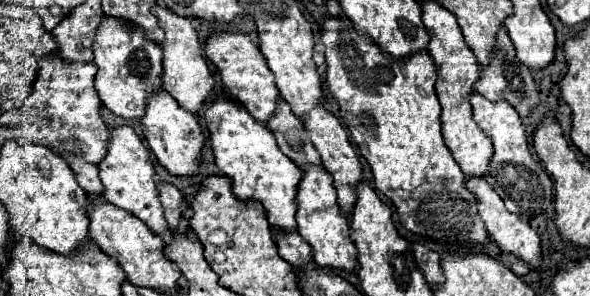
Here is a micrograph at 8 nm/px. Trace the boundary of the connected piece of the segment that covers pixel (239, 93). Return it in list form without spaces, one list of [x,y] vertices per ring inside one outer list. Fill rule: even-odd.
[[[210,34],[206,40],[206,56],[218,66],[228,94],[240,102],[258,122],[268,122],[280,102],[280,92],[274,84],[274,74],[266,66],[262,52],[250,42],[248,34]]]

